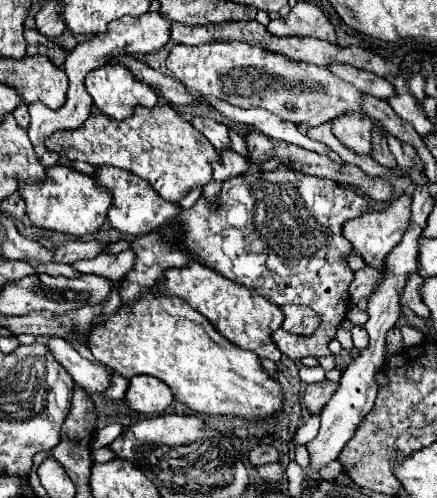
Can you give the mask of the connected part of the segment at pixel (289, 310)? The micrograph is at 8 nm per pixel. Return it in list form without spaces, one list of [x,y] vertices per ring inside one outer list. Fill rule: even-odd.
[[[285,304],[285,306],[281,306],[281,310],[285,312],[283,330],[287,330],[291,334],[303,334],[303,336],[315,332],[319,320],[317,320],[317,314],[311,308]]]

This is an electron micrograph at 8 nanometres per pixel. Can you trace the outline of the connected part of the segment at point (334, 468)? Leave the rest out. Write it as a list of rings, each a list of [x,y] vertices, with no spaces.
[[[337,460],[325,464],[325,466],[319,470],[319,476],[321,476],[323,482],[333,482],[339,474],[341,474],[341,464],[339,464]]]

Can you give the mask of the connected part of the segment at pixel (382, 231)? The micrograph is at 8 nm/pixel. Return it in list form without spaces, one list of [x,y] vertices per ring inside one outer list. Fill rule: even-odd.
[[[401,194],[385,210],[381,210],[381,212],[367,212],[361,218],[345,222],[343,232],[345,232],[345,238],[351,240],[355,254],[363,256],[369,266],[381,268],[383,262],[385,262],[385,256],[391,252],[391,248],[401,242],[401,238],[405,234],[405,228],[409,224],[409,218],[411,218],[411,196],[409,194]]]

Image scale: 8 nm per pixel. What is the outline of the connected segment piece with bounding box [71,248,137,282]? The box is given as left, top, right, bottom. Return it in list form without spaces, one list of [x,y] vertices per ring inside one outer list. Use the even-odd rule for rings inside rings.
[[[129,248],[119,254],[99,254],[93,260],[79,260],[79,262],[73,262],[71,266],[77,272],[97,274],[97,276],[109,278],[111,282],[117,282],[117,280],[121,280],[121,276],[125,276],[129,270],[133,270],[135,258],[137,258],[135,252]]]

